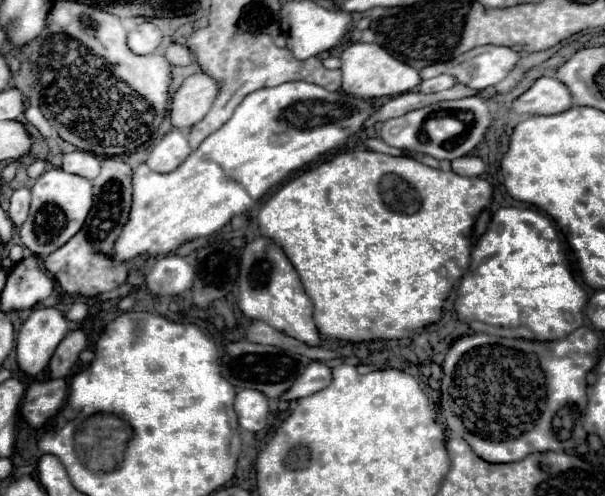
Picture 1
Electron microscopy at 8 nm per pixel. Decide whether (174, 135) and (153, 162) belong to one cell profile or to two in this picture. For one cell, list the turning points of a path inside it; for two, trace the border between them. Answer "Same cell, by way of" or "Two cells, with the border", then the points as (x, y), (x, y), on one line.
Same cell, by way of (161, 149)

